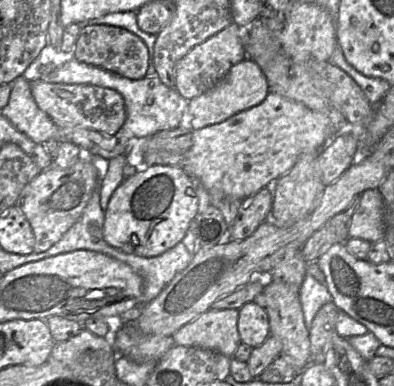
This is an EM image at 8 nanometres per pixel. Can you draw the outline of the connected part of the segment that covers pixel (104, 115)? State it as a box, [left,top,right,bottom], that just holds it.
[30,79,125,136]

